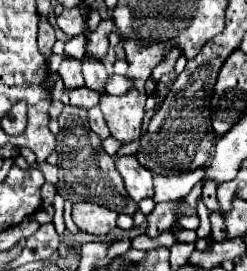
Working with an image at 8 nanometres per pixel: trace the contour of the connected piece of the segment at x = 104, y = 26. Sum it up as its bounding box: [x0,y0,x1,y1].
[86,19,114,61]

